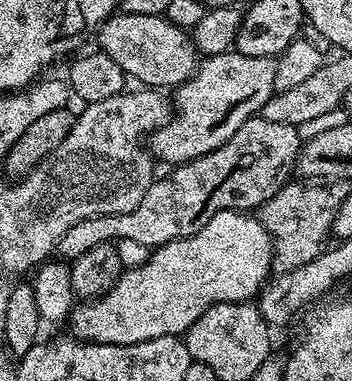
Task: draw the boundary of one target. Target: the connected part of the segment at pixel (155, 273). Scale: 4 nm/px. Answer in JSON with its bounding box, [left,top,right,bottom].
[67,211,273,345]

